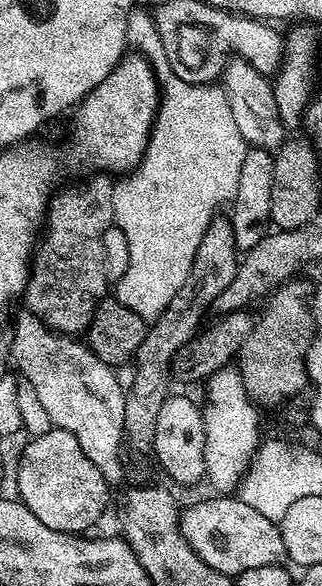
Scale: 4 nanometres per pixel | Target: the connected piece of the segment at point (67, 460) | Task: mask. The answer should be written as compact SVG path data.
M53 429L33 435L27 441L29 443L25 445L20 464L16 467L20 502L25 503L30 513L50 529L88 533L84 531L90 530L108 507L108 480L96 468L94 461L82 453L82 445L78 445L78 437L74 437L74 433Z

